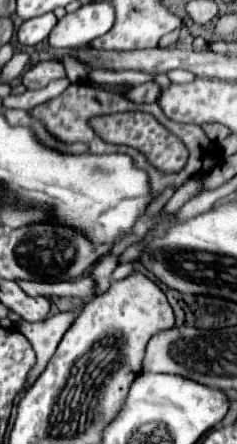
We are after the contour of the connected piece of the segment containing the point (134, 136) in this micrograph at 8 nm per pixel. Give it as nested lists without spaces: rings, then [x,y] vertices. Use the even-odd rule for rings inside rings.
[[[143,111],[115,113],[115,121],[111,123],[109,131],[111,131],[111,139],[107,143],[123,143],[139,149],[141,153],[147,155],[149,163],[153,163],[157,169],[165,173],[179,171],[187,161],[187,149],[183,147],[183,143],[177,141],[177,137],[169,133],[169,129],[161,127],[161,123],[157,123],[157,119],[153,119],[149,113],[143,113]]]

